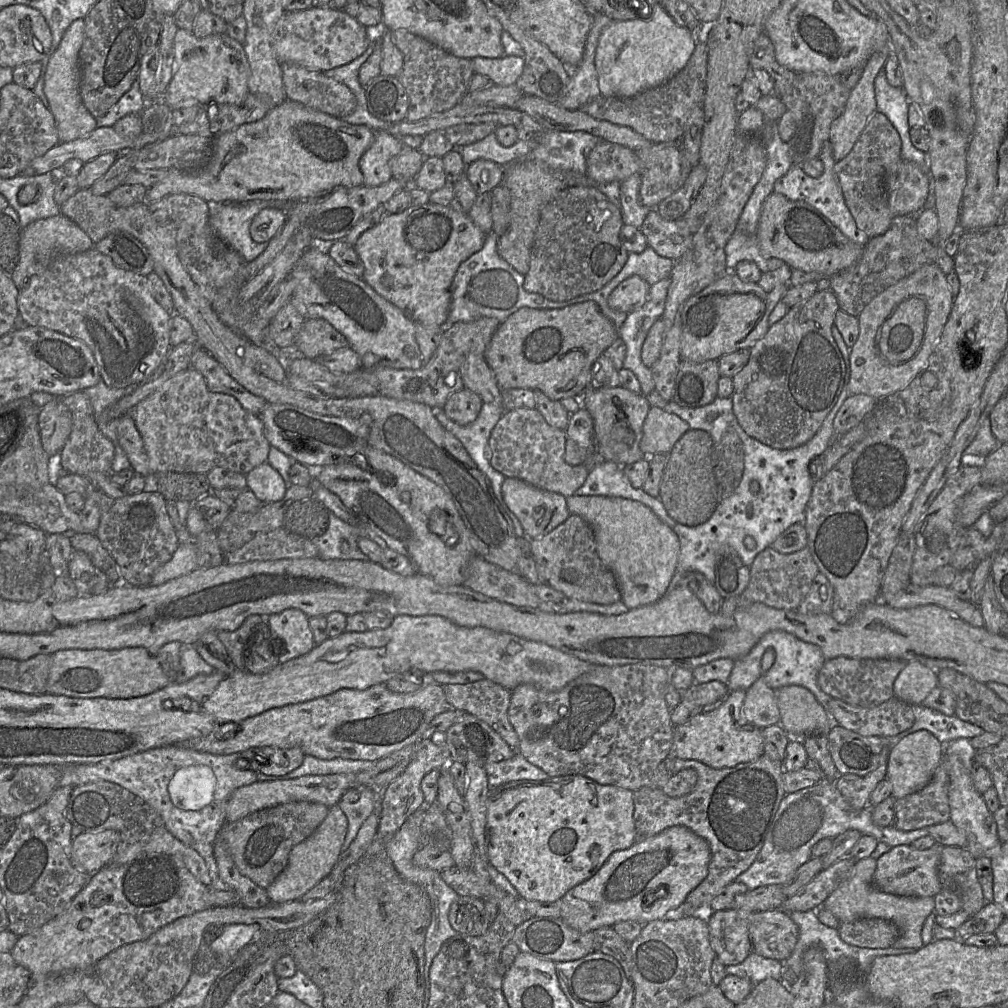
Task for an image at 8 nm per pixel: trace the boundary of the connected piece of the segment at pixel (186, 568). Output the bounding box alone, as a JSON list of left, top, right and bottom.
[150,542,198,586]

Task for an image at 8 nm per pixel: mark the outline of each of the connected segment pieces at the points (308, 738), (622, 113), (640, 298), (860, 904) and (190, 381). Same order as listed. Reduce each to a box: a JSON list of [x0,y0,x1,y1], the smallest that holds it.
[[177,680,450,761],[579,42,708,143],[608,276,650,313],[823,858,934,949],[132,366,271,475]]

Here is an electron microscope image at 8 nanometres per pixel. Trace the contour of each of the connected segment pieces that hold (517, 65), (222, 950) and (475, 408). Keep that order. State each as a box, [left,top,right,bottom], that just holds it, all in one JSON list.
[[471,55,524,86],[211,924,261,955],[443,388,483,426]]

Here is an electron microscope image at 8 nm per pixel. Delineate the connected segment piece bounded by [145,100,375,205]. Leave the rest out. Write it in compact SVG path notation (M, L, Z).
M286 100L281 105L271 109L261 120L245 123L239 127L215 136L212 148L212 156L208 163L197 171L170 170L170 174L146 192L145 202L151 204L166 196L185 193L196 195L211 204L225 204L229 202L248 202L252 200L282 200L297 202L301 199L311 199L326 194L336 188L359 187L363 185L363 174L359 167L359 160L374 140L375 132L364 125L352 125L342 119L335 118L320 111L308 108L300 103Z

